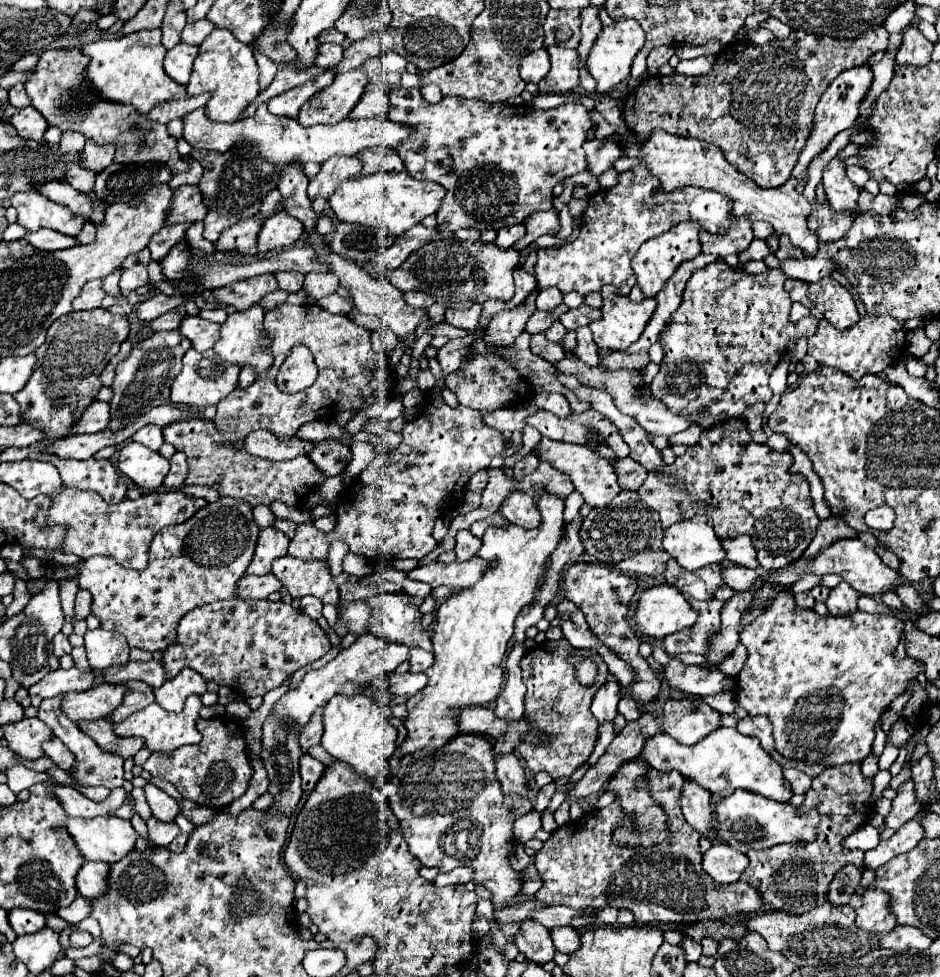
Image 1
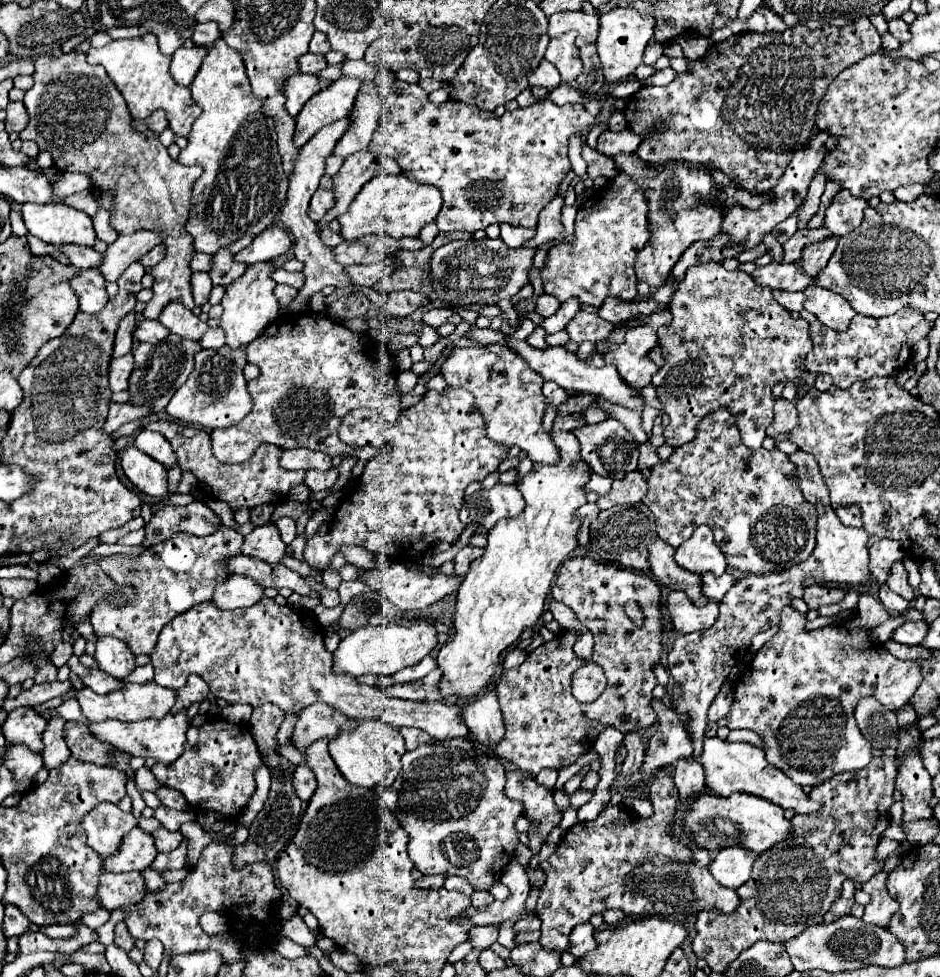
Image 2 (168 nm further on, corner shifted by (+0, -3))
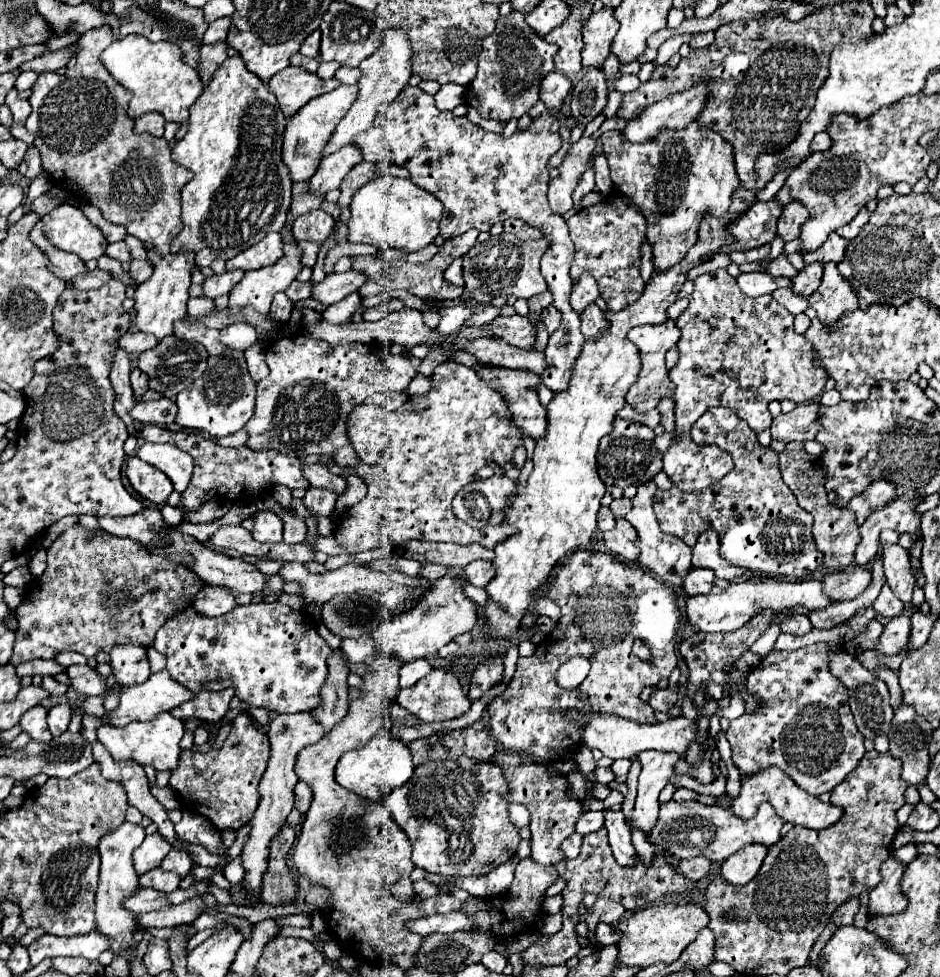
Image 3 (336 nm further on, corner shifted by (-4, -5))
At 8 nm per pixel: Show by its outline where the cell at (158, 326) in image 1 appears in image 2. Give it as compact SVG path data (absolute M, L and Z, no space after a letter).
M144 319L134 331L134 337L138 341L148 341L148 343L160 343L164 341L166 335L168 335L168 329L164 329L164 325L160 325L158 321L150 321L150 319Z

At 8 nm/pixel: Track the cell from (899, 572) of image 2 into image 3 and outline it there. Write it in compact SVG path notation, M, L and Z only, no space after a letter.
M884 545L882 557L884 557L884 575L888 579L892 593L902 603L910 603L912 589L916 585L910 573L910 553L900 545Z

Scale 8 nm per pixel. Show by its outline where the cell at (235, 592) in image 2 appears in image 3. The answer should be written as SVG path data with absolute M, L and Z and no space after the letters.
M206 585L192 601L192 607L194 607L194 611L200 611L200 615L220 617L236 607L236 595L232 591L228 591L226 587Z

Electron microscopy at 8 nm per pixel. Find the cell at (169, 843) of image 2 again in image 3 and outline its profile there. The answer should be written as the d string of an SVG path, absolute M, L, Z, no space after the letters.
M172 849L168 853L168 857L164 859L164 863L162 863L162 869L164 871L174 871L176 875L180 875L180 879L184 879L192 869L192 859L190 859L190 855L186 851Z

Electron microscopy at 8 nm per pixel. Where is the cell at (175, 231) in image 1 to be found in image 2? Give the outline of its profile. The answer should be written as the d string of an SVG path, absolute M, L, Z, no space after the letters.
M160 243L160 245L156 245L154 249L150 249L140 261L142 261L142 265L146 265L146 267L154 267L154 265L160 263L164 257L166 257L166 247L164 247L164 243Z

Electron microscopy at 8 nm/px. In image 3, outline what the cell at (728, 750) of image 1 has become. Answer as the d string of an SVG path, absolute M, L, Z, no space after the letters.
M770 767L768 771L762 771L760 775L752 775L752 779L742 779L742 789L740 789L740 795L732 801L732 811L742 819L752 819L760 803L770 803L776 815L782 817L784 823L792 823L796 827L806 827L814 831L820 831L838 823L844 813L842 807L822 803L818 797L808 795L804 789L796 787L796 783L792 783L792 779L788 779L788 775L784 775L784 771L776 767Z

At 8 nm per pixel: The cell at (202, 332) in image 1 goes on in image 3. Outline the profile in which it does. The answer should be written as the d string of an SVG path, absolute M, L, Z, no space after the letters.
M232 323L220 331L220 341L224 341L230 349L246 351L250 345L258 341L258 337L256 337L256 331L248 327L248 323Z

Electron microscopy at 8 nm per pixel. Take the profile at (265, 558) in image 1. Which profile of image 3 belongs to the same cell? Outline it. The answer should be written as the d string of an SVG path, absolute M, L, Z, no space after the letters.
M256 511L252 515L254 527L252 527L252 537L260 543L280 543L282 541L282 519L272 513L272 511Z

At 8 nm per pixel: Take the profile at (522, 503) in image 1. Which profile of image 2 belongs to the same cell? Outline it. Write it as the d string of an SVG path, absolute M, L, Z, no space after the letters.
M496 483L492 491L474 491L468 499L470 519L486 529L492 529L500 519L512 519L522 513L524 497L516 485Z

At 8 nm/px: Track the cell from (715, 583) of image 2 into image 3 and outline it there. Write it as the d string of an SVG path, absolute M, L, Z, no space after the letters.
M692 567L684 581L682 581L682 589L688 597L694 597L694 595L700 595L704 591L710 591L712 589L712 583L714 583L714 575L712 571L708 569L698 569L698 567Z

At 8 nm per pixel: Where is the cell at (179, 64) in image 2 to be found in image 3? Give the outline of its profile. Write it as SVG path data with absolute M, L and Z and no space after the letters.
M220 41L220 43L214 43L214 45L202 45L202 49L200 49L200 67L198 67L202 85L210 83L210 79L216 73L216 69L228 57L226 51L228 51L228 43L226 41Z

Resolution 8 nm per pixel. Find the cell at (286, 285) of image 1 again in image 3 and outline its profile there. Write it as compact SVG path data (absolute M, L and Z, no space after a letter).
M276 293L274 295L274 301L272 301L272 307L270 307L270 315L274 319L280 319L280 321L288 321L292 317L292 301L286 297L286 293Z

